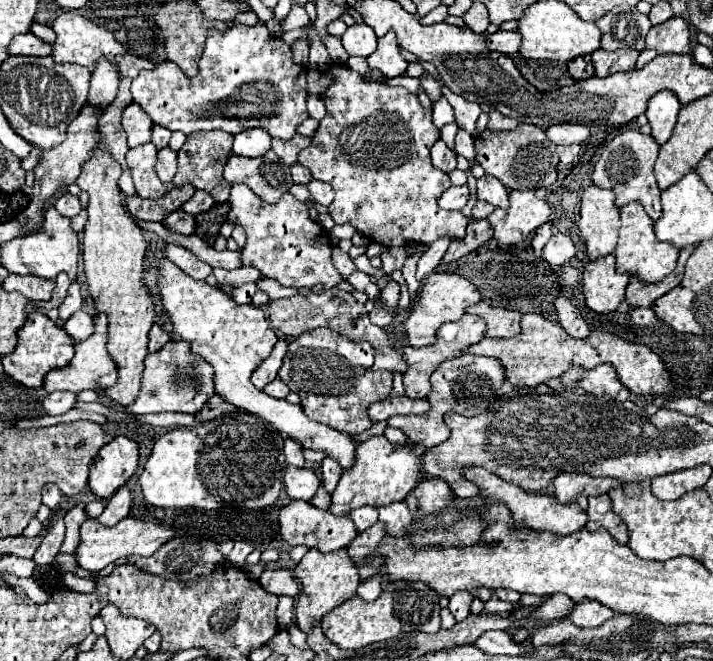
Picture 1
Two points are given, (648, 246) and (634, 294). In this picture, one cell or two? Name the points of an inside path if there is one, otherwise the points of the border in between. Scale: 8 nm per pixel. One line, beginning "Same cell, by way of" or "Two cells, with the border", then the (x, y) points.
Two cells, with the border (631, 277), (633, 279), (638, 280), (639, 283), (645, 285), (657, 284), (661, 281), (664, 281), (665, 277), (668, 277), (675, 270), (680, 250)

